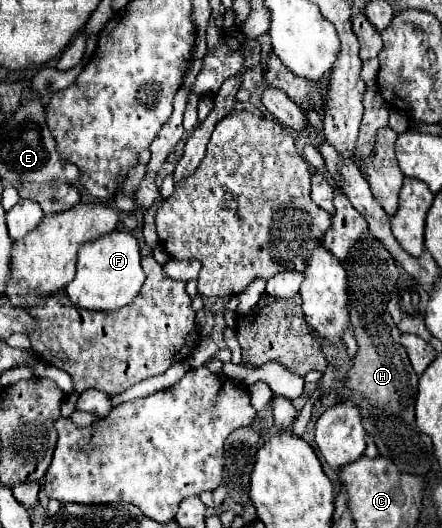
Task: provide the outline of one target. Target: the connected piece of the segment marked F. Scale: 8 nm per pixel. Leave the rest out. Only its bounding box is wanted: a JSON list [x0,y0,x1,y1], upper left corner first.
[65,229,145,311]

